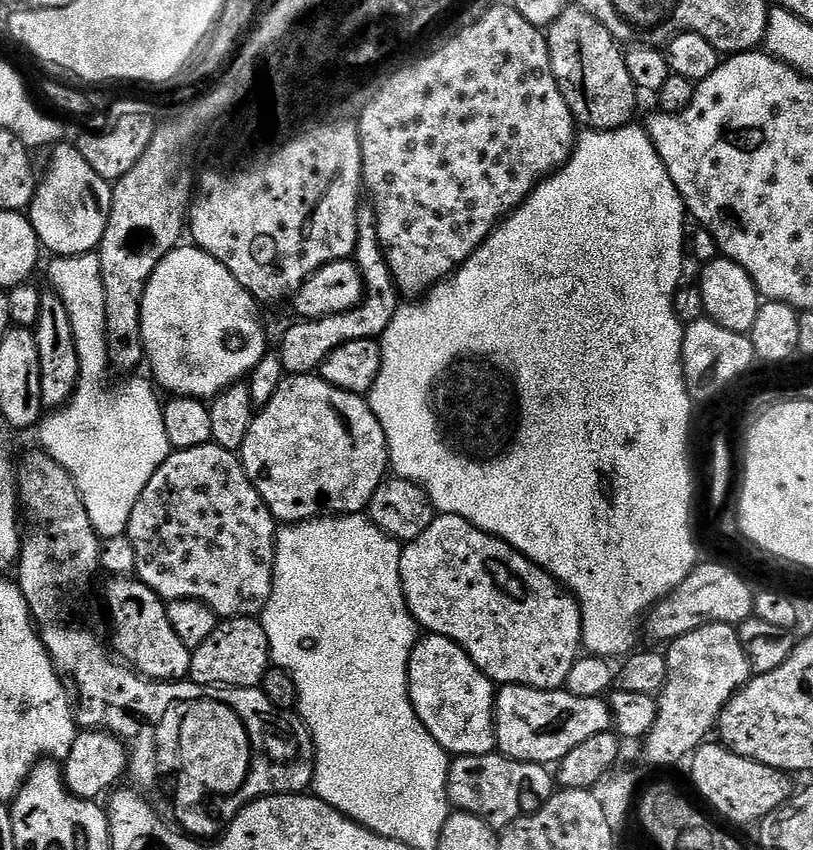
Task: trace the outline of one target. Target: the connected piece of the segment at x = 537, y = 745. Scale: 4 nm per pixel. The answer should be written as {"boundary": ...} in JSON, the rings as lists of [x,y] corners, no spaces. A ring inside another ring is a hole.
{"boundary":[[[505,684],[496,694],[496,746],[509,761],[521,760],[531,766],[559,765],[574,746],[582,746],[595,736],[611,733],[614,728],[612,706],[598,696],[576,696],[567,690],[547,692],[537,688],[523,688],[521,684]]]}

